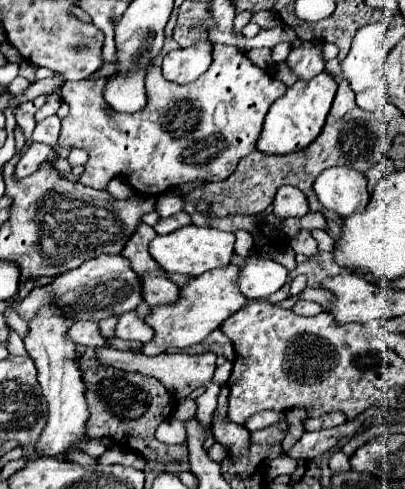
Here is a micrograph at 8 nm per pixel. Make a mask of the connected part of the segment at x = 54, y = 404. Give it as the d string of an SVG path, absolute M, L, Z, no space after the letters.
M42 307L38 317L28 325L30 325L30 333L26 335L24 343L26 343L28 355L34 359L38 367L38 381L40 381L44 399L48 401L48 423L44 427L40 441L36 443L36 451L38 455L60 457L66 451L74 449L72 443L76 439L84 437L84 423L88 419L82 375L78 369L78 359L74 357L76 345L62 339L68 327L72 325L72 321L64 319L62 313L54 307Z

